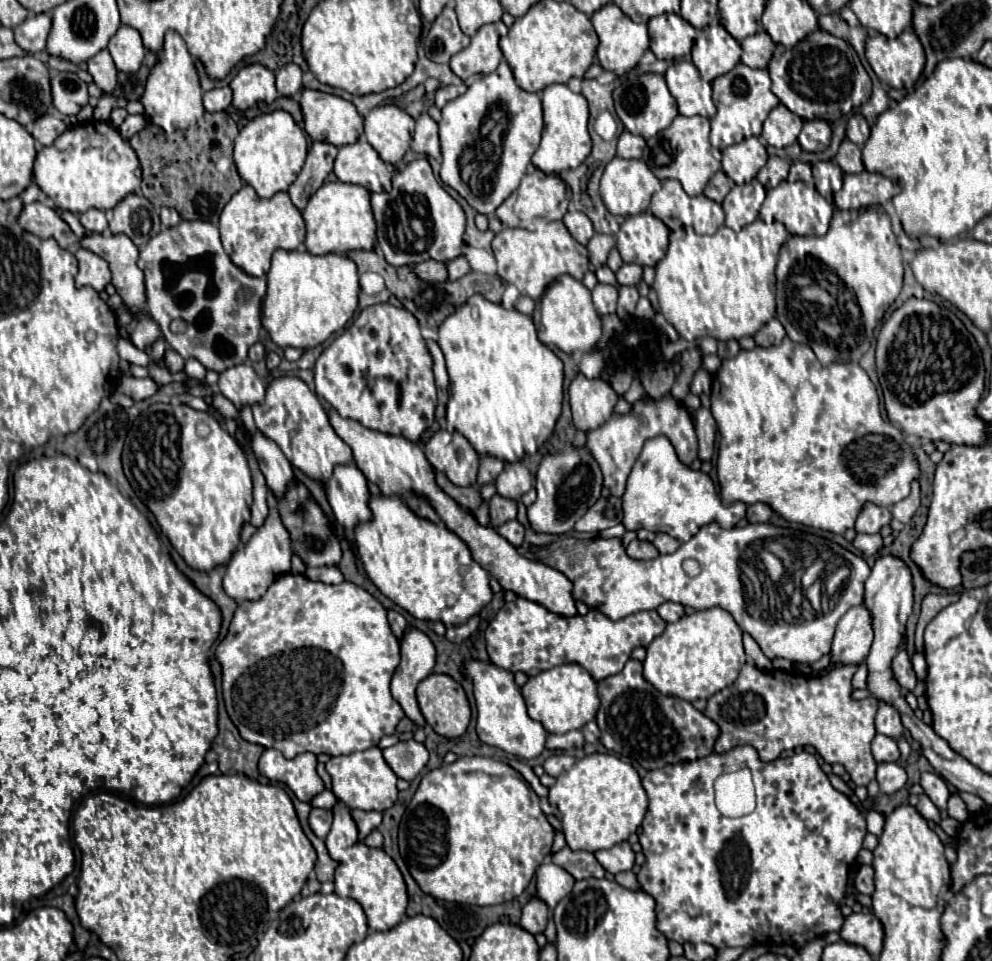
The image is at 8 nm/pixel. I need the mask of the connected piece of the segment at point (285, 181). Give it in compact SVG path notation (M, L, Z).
M272 111L248 121L234 141L234 161L240 177L256 189L260 197L286 191L300 173L308 151L308 139L286 111Z

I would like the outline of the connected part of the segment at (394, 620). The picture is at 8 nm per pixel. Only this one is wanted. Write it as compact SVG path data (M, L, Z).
M388 611L388 621L390 621L390 627L392 627L392 631L394 631L394 635L400 639L402 637L402 633L404 633L404 629L406 629L406 619L398 613L398 611Z

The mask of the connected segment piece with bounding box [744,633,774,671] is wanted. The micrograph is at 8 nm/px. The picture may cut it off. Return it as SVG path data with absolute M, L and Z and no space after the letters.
M744 633L744 651L746 651L748 659L754 661L756 667L760 667L762 671L772 671L772 669L774 669L774 667L772 667L772 661L762 653L760 645L758 645L758 643L752 639L752 635L748 635L748 633Z

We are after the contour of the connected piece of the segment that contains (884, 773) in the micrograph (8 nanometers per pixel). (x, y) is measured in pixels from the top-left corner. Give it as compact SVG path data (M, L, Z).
M880 763L878 765L878 773L876 773L876 781L880 785L880 791L890 795L898 789L902 789L906 785L906 771L900 763Z

